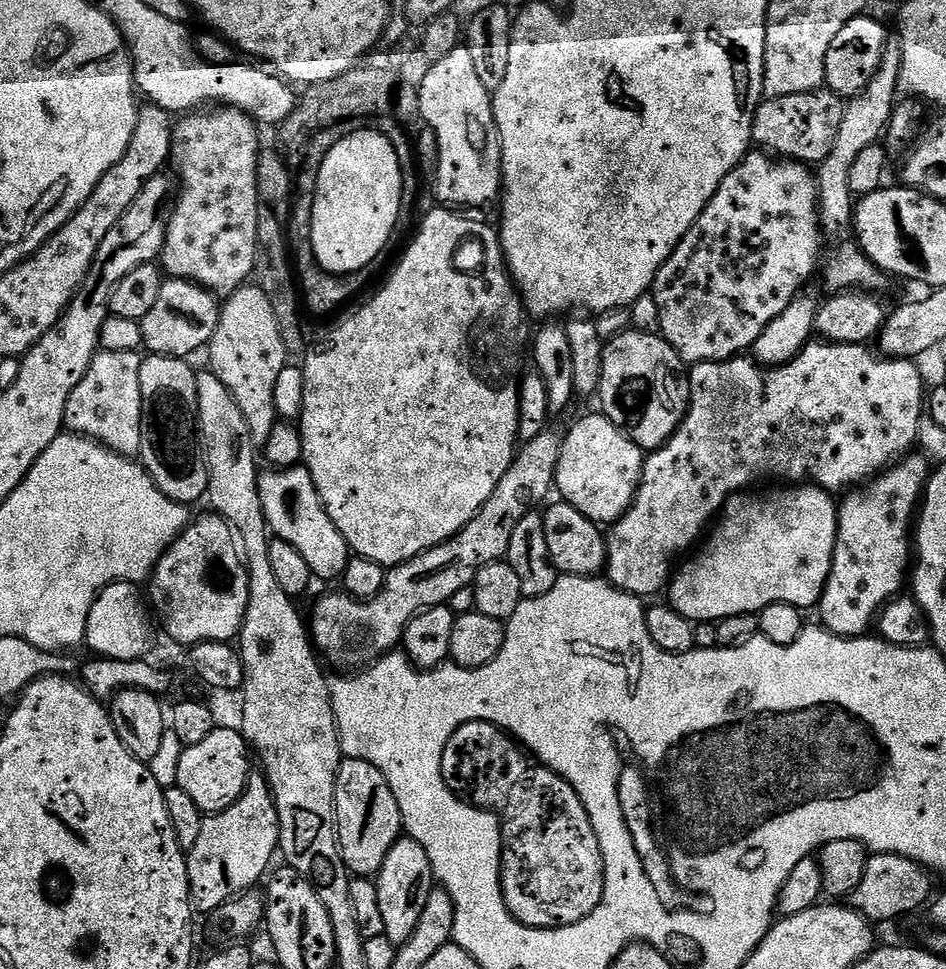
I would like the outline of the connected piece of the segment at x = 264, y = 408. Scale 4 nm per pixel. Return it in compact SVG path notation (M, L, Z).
M249 282L223 301L220 309L220 321L214 330L212 340L208 343L206 355L210 370L234 394L234 402L238 402L238 410L242 410L242 418L246 418L246 426L250 426L252 443L263 446L270 438L270 430L278 422L274 406L274 385L278 383L278 374L289 367L290 357L282 342L282 330L278 330L278 318L274 318L274 306L270 306L270 298L255 283Z

